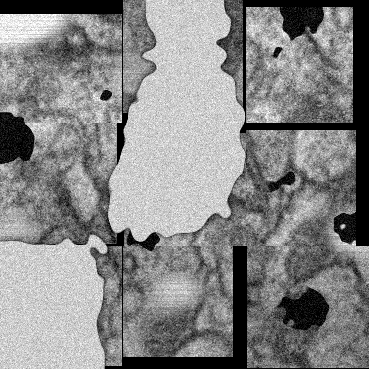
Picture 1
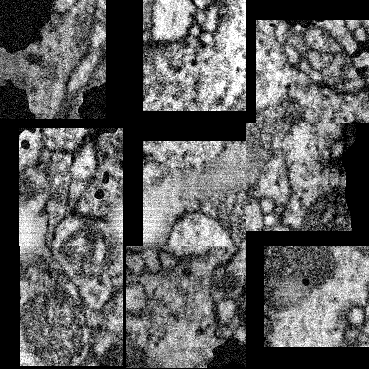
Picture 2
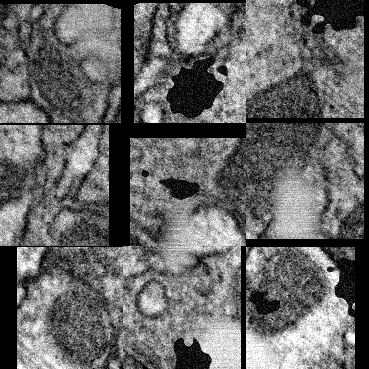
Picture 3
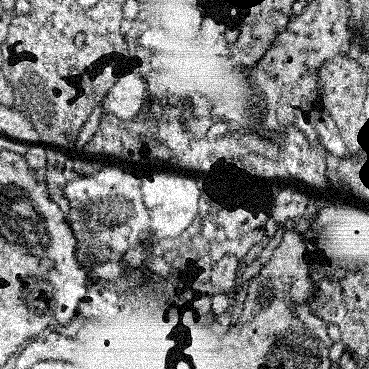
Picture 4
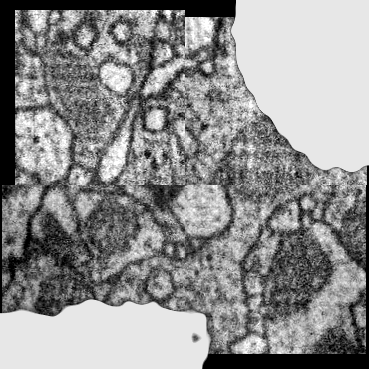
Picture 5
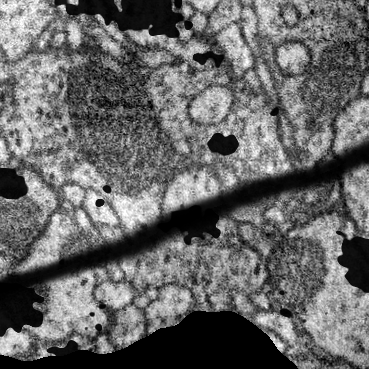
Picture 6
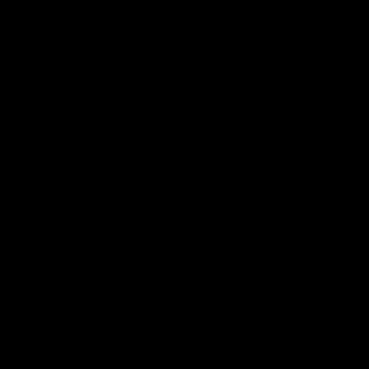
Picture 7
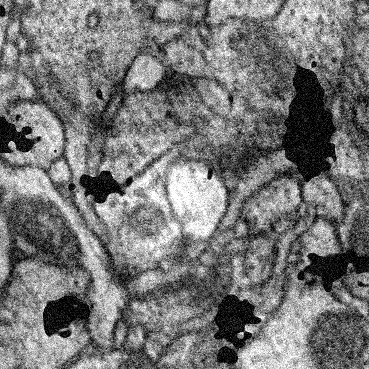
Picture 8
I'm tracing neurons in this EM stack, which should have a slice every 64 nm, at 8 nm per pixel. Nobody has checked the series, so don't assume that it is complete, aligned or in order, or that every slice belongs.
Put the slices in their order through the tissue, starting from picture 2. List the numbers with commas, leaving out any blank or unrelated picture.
2, 3, 5, 6, 1, 4, 8

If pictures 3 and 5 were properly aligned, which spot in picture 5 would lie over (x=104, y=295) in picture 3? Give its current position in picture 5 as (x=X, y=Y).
(x=90, y=278)

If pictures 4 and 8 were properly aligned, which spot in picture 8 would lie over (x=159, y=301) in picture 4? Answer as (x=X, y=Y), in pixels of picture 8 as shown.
(x=199, y=300)

